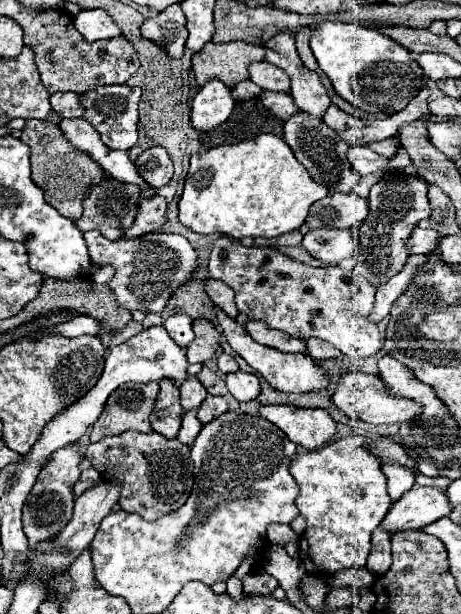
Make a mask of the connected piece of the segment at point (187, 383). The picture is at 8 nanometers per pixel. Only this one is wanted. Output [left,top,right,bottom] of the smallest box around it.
[180,378,208,410]

